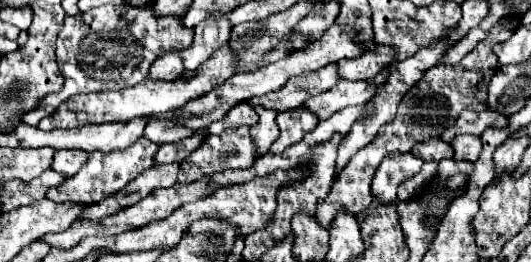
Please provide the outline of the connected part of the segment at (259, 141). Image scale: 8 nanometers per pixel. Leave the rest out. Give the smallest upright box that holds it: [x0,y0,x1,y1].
[249,110,277,158]

